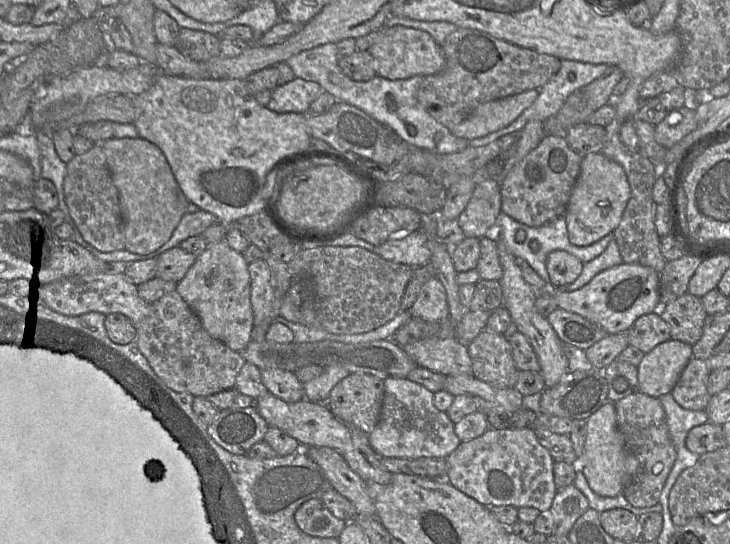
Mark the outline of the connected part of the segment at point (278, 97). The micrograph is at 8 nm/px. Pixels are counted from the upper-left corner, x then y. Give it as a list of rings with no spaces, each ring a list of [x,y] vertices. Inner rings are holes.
[[[296,77],[291,82],[274,88],[266,107],[276,113],[306,114],[311,103],[323,91],[318,83]]]

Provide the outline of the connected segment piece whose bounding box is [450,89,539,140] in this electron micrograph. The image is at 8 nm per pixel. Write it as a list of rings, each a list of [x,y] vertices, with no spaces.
[[[533,89],[485,102],[450,131],[456,137],[466,140],[487,136],[514,122],[526,109],[534,104],[538,95],[538,90]]]

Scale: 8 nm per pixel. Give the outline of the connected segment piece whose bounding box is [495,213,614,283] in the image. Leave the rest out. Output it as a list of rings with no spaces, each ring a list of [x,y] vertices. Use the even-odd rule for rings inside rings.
[[[500,213],[496,224],[496,234],[505,244],[508,252],[517,258],[525,259],[530,267],[546,282],[550,283],[549,274],[546,267],[546,260],[548,255],[557,250],[568,252],[583,263],[587,263],[596,257],[598,257],[607,247],[611,240],[613,240],[613,234],[610,233],[600,239],[599,241],[589,246],[575,246],[573,245],[568,236],[567,224],[565,217],[559,217],[554,222],[541,227],[530,227],[520,222],[515,221],[508,215]]]

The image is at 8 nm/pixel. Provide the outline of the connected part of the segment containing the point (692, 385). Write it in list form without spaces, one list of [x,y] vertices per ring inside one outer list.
[[[692,357],[671,391],[675,401],[687,410],[705,410],[710,395],[707,390],[709,371],[705,360]]]

